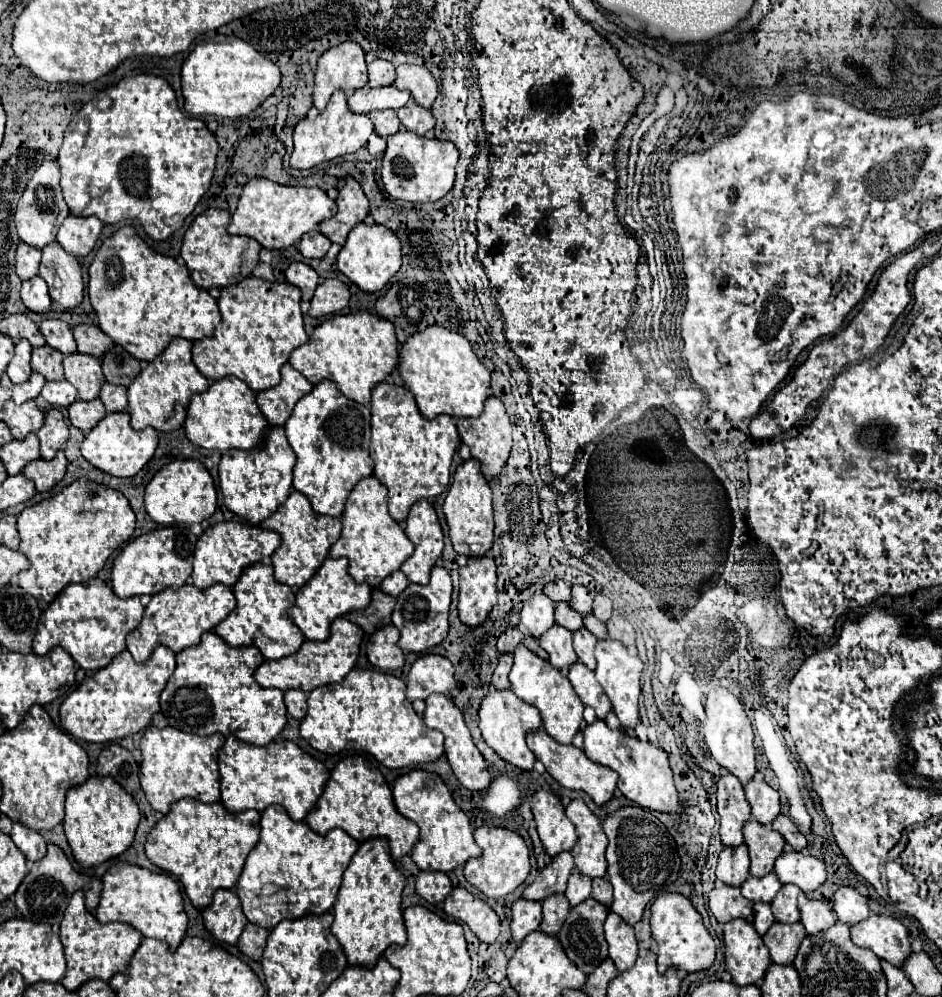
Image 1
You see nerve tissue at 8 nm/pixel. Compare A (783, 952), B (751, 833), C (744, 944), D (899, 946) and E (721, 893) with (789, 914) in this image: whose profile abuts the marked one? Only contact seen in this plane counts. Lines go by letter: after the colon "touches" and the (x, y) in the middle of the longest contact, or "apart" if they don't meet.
A: touches (786, 923)
B: apart
C: apart
D: apart
E: apart

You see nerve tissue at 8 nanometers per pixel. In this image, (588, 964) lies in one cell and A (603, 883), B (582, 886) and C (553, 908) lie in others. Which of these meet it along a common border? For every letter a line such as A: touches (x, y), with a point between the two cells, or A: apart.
A: touches (599, 902)
B: touches (581, 902)
C: touches (563, 922)

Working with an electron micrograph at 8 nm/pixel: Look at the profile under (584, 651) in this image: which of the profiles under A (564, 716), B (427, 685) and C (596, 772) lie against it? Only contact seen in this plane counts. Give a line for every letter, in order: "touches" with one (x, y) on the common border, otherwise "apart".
A: apart
B: apart
C: apart

